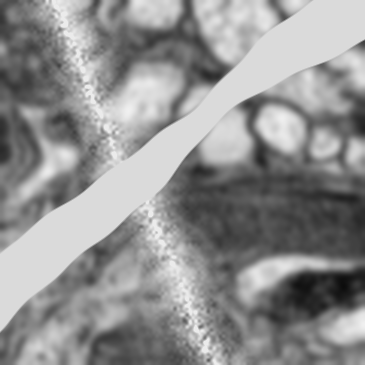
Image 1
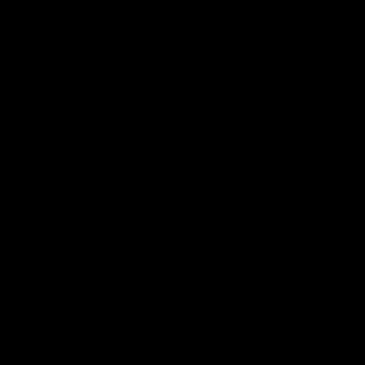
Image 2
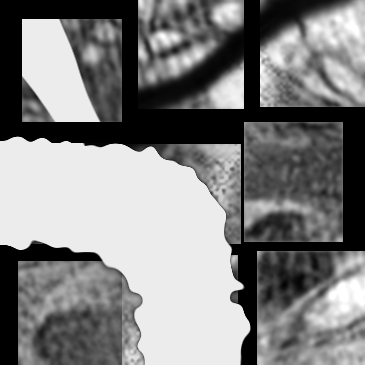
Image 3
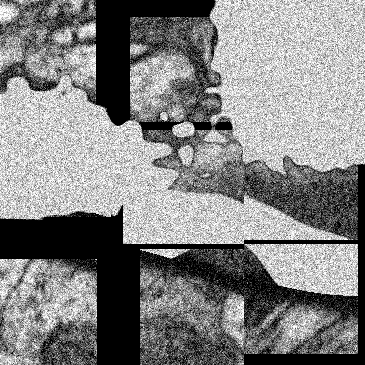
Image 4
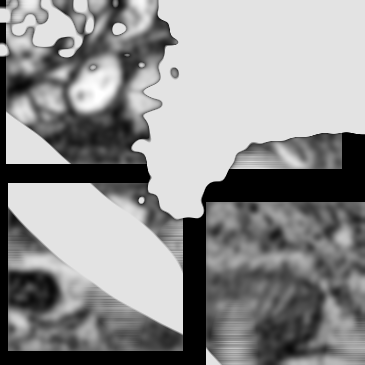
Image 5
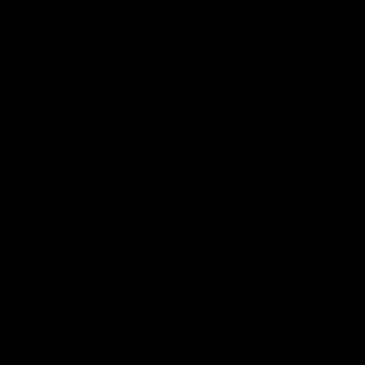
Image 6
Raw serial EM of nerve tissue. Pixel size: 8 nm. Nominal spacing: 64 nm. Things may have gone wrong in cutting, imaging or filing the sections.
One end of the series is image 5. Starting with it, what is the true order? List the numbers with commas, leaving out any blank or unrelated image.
5, 1, 3, 4

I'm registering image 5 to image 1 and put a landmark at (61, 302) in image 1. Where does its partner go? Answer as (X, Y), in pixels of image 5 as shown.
(360, 250)

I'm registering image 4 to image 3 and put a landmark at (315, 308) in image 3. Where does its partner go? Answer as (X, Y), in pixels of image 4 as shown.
(286, 319)

